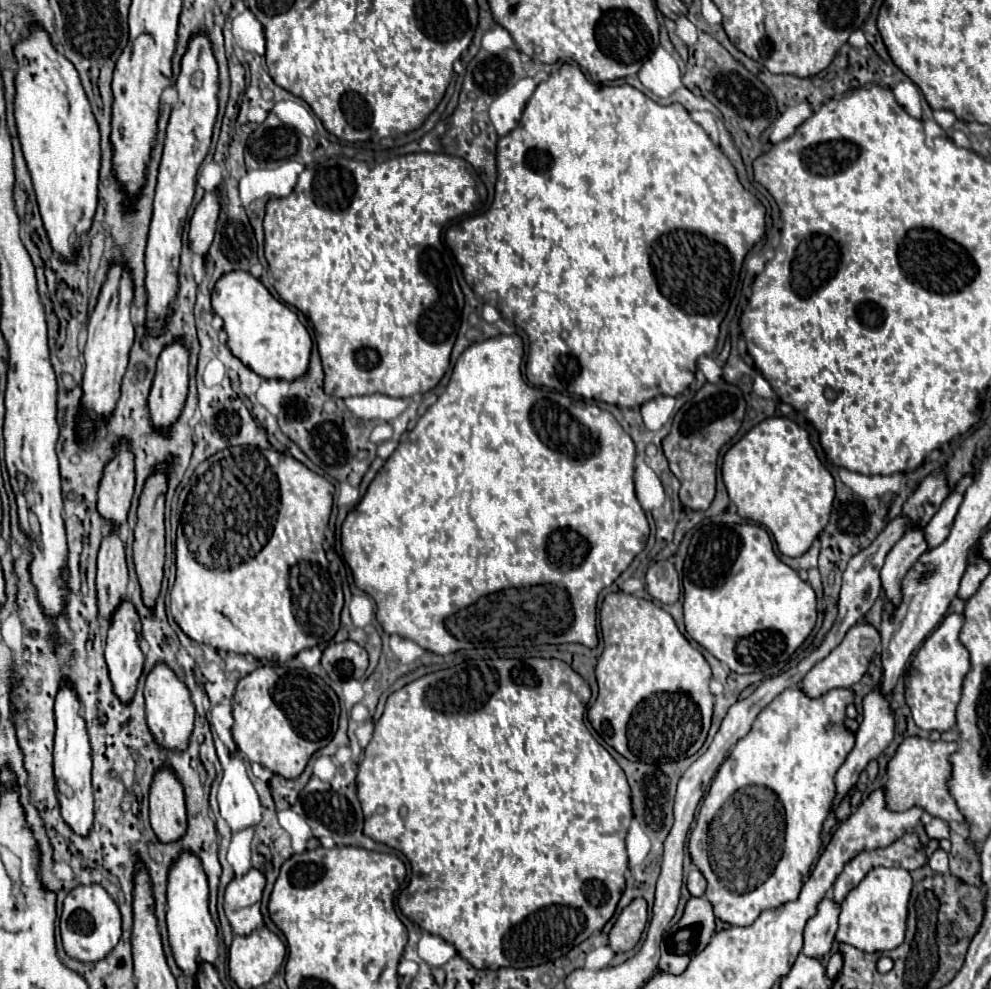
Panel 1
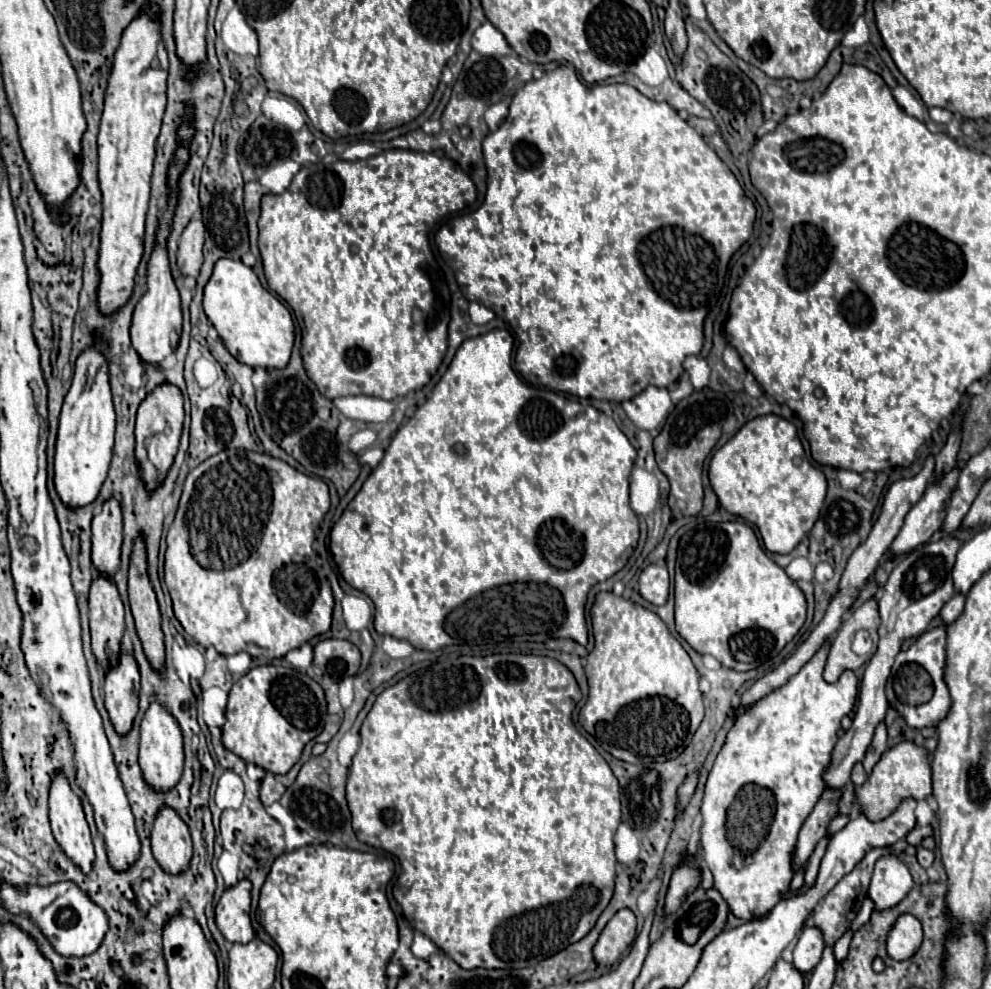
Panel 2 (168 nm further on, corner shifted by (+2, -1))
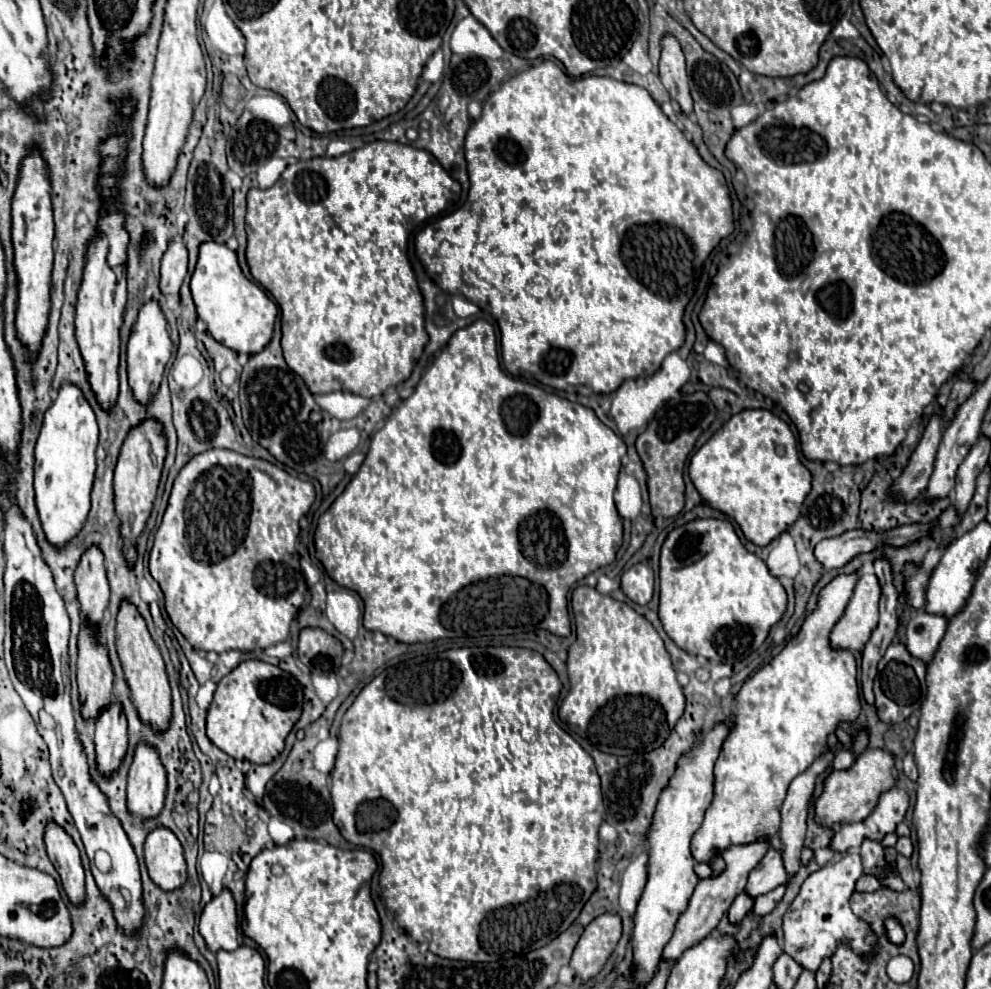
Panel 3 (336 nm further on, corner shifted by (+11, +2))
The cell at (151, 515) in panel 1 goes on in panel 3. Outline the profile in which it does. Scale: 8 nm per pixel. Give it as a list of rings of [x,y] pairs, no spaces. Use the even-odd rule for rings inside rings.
[[[130,603],[120,605],[118,613],[118,625],[116,625],[116,651],[124,669],[126,683],[130,687],[130,699],[136,707],[136,713],[142,723],[150,725],[156,731],[166,731],[170,717],[172,717],[172,695],[170,695],[170,685],[164,669],[162,655],[152,641],[146,623],[142,615],[132,607]]]

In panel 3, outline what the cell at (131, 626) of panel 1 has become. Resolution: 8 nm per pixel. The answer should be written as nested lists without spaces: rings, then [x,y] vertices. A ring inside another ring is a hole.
[[[118,703],[110,705],[100,713],[96,719],[96,767],[104,777],[110,777],[118,771],[126,749],[128,749],[128,735],[126,735],[126,717]]]

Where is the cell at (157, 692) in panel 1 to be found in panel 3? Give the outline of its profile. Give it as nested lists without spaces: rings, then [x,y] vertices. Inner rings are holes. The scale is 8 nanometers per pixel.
[[[140,743],[128,773],[126,789],[128,811],[138,819],[152,819],[162,811],[164,797],[166,797],[166,771],[156,751]]]

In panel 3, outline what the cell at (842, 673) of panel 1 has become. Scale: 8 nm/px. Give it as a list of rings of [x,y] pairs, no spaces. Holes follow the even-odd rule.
[[[862,573],[842,619],[832,629],[832,647],[852,651],[860,651],[864,647],[878,623],[880,593],[878,577],[874,573]]]

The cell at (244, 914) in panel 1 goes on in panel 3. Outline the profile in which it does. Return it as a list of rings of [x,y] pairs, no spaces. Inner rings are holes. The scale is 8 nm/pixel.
[[[224,889],[218,897],[212,897],[212,901],[204,907],[198,931],[212,953],[220,949],[234,951],[238,947],[236,903],[228,889]]]

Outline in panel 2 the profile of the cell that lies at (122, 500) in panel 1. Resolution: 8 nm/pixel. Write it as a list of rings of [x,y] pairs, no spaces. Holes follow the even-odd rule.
[[[111,496],[103,502],[99,514],[93,516],[93,564],[97,572],[113,576],[119,568],[119,552],[123,542],[123,508]]]

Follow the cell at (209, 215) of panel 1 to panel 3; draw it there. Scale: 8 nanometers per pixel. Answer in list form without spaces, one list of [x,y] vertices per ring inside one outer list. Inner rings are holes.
[[[172,241],[162,257],[160,291],[164,295],[176,295],[188,273],[188,253],[182,241]]]

